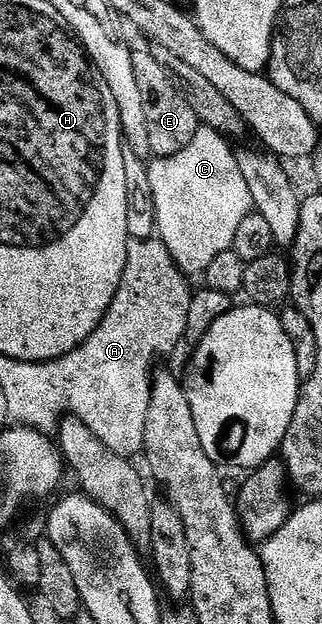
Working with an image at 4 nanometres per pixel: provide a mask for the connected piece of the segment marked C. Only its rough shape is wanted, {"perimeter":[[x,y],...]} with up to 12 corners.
{"perimeter":[[198,126],[148,171],[156,234],[204,276],[254,214],[234,144]]}

